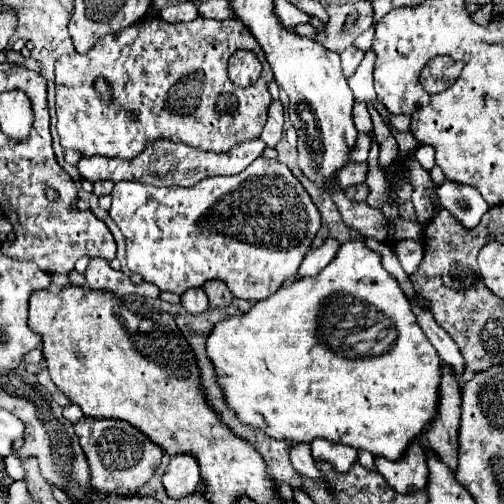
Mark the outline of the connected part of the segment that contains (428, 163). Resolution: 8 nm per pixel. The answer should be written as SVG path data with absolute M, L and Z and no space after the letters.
M420 145L419 148L417 149L414 157L422 167L430 171L434 166L435 166L435 150L432 146L428 145Z

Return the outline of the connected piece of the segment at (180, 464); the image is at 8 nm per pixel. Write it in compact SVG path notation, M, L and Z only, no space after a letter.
M190 454L174 456L162 476L162 484L170 498L184 498L184 496L194 494L200 482L202 480L200 480L198 462Z

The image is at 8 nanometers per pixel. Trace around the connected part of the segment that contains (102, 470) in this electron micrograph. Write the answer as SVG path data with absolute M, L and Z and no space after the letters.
M82 418L74 424L74 430L92 470L92 486L100 492L114 492L126 496L136 494L152 478L164 454L140 430L120 420Z

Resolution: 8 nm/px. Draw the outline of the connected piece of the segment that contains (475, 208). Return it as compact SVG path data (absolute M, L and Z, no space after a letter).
M446 180L438 188L438 198L442 208L446 208L450 216L454 216L468 230L476 228L480 224L480 218L488 210L488 204L482 200L476 188L462 186L450 180Z

